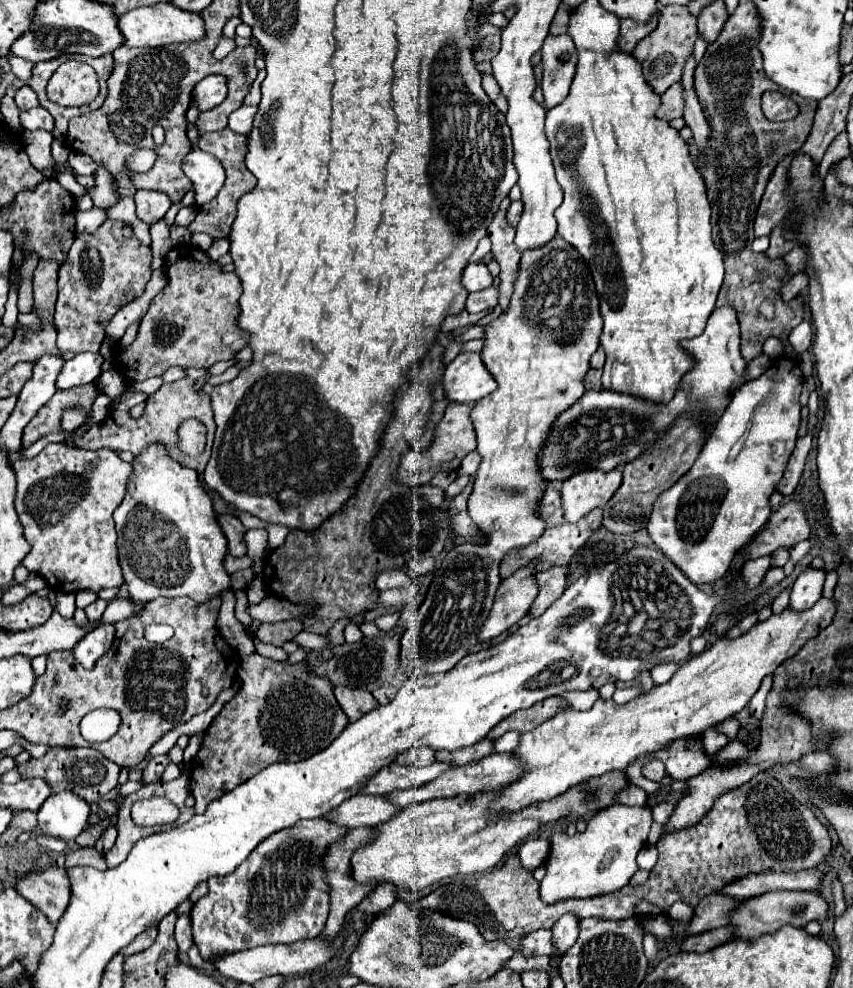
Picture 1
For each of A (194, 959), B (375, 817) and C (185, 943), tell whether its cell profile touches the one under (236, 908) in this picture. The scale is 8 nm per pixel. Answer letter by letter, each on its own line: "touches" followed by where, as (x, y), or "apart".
A: touches (200, 953)
B: touches (335, 823)
C: touches (191, 928)

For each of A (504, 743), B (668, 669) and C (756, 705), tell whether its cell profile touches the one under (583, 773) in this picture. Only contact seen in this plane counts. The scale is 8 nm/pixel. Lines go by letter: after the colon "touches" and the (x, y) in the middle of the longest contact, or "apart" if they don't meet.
A: touches (517, 743)
B: touches (670, 679)
C: touches (758, 688)

